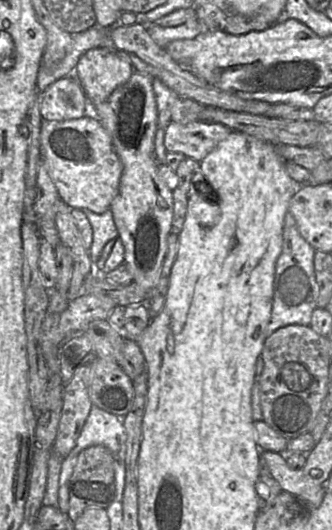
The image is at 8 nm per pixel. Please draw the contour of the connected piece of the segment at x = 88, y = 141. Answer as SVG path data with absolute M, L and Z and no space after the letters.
M89 113L65 121L42 120L41 153L60 198L71 208L102 214L110 209L119 192L123 165L112 140L100 121Z

